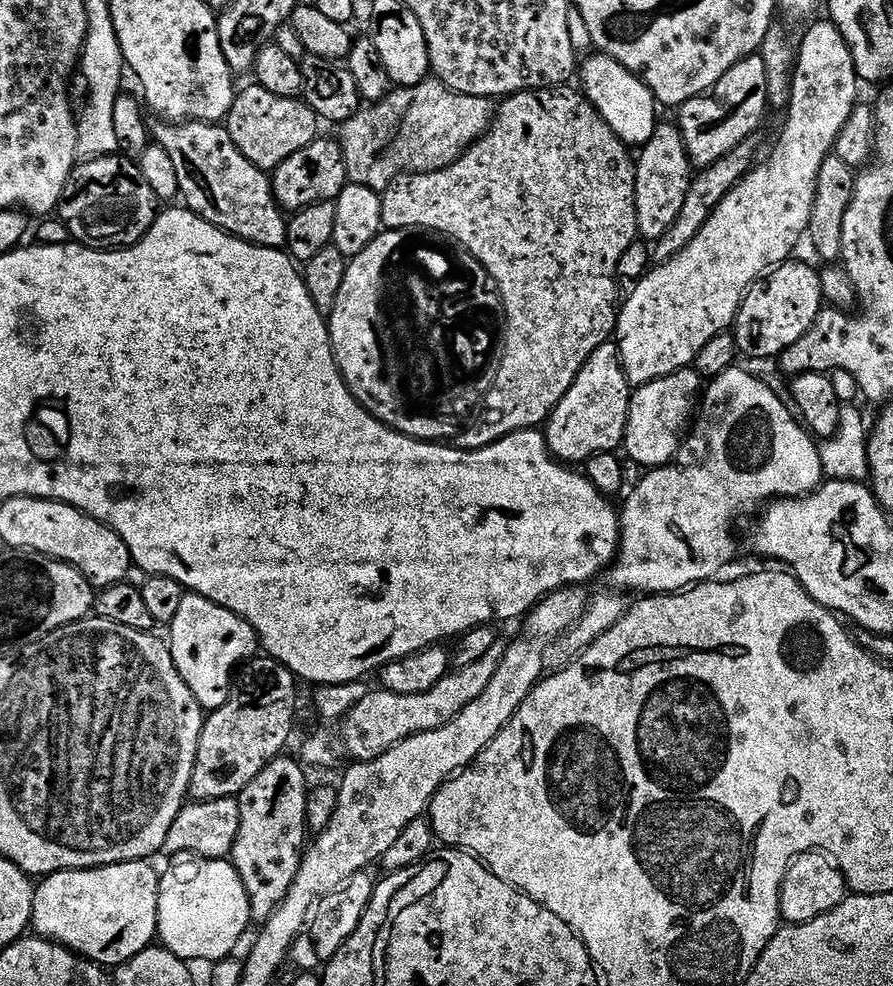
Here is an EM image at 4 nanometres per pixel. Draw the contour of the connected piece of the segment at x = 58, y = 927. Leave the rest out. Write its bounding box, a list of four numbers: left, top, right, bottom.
[31,860,162,966]

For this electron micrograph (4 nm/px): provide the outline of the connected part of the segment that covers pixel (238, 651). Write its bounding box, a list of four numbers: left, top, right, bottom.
[168,591,258,711]

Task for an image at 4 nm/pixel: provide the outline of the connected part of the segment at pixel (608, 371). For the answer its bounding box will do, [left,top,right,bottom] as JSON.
[544,342,634,461]

